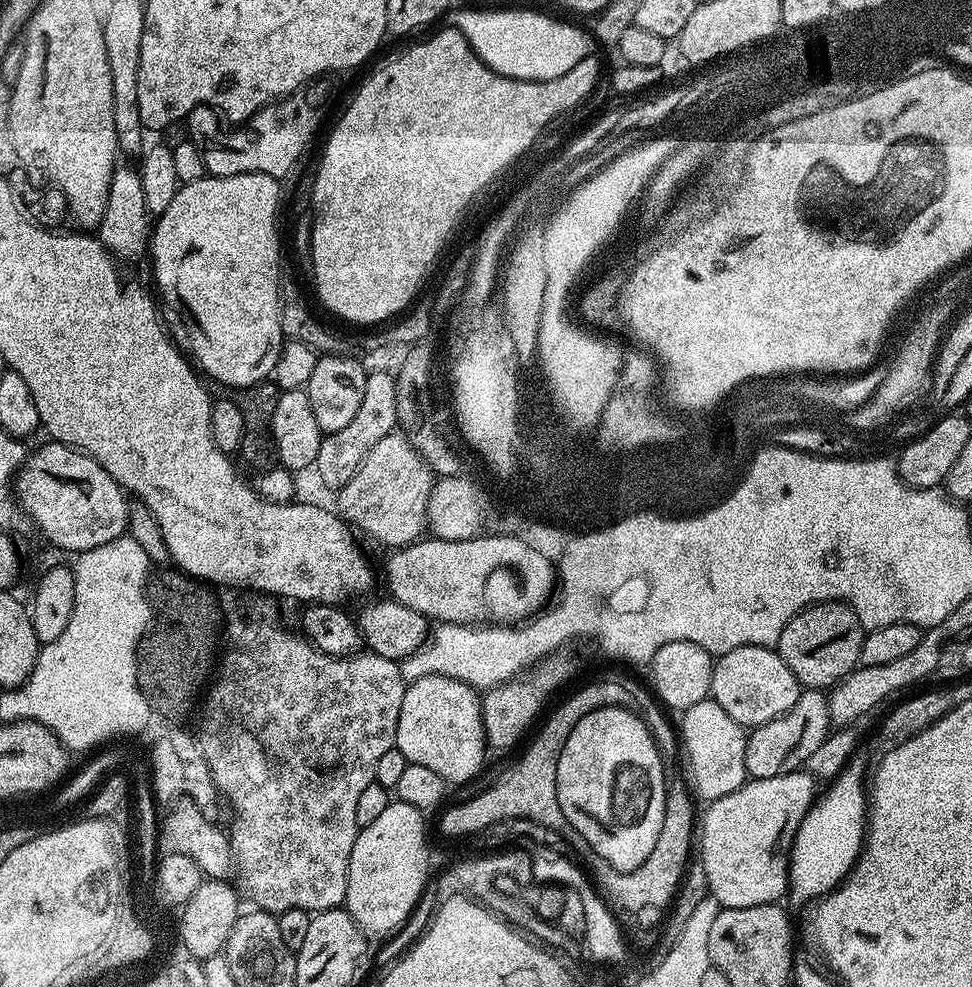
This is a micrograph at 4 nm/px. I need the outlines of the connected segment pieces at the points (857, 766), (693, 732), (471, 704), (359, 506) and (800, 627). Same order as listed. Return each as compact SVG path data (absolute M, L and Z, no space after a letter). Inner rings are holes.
M858 746L852 752L851 758L847 760L843 771L827 785L828 790L825 793L823 791L817 797L810 811L807 812L806 818L802 820L802 825L799 826L789 856L789 885L787 891L789 902L791 900L798 908L828 895L833 889L839 887L848 873L852 871L857 857L860 856L860 849L863 848L867 827L868 792L866 789L866 772L868 770L869 773L870 770L870 764L868 768L869 758L872 758L871 749L866 746Z
M709 698L698 706L683 709L684 721L678 724L678 732L684 735L684 748L688 751L688 764L692 767L690 784L695 795L711 802L726 794L734 794L749 779L746 770L746 730L722 706ZM696 787L696 788L695 788ZM700 795L700 796L699 796Z
M423 676L411 681L404 689L394 747L410 764L434 770L449 785L477 779L486 753L480 701L477 689L449 676Z
M393 430L389 436L382 438L366 454L362 466L346 482L346 486L339 489L338 506L344 511L343 519L349 525L357 524L368 536L373 536L380 544L389 544L389 549L395 550L416 543L425 535L428 523L428 503L434 483L434 469L427 460L421 456L420 451L412 445L411 439L403 431Z
M809 604L784 624L775 647L805 689L828 690L856 671L865 635L854 610L847 604Z

